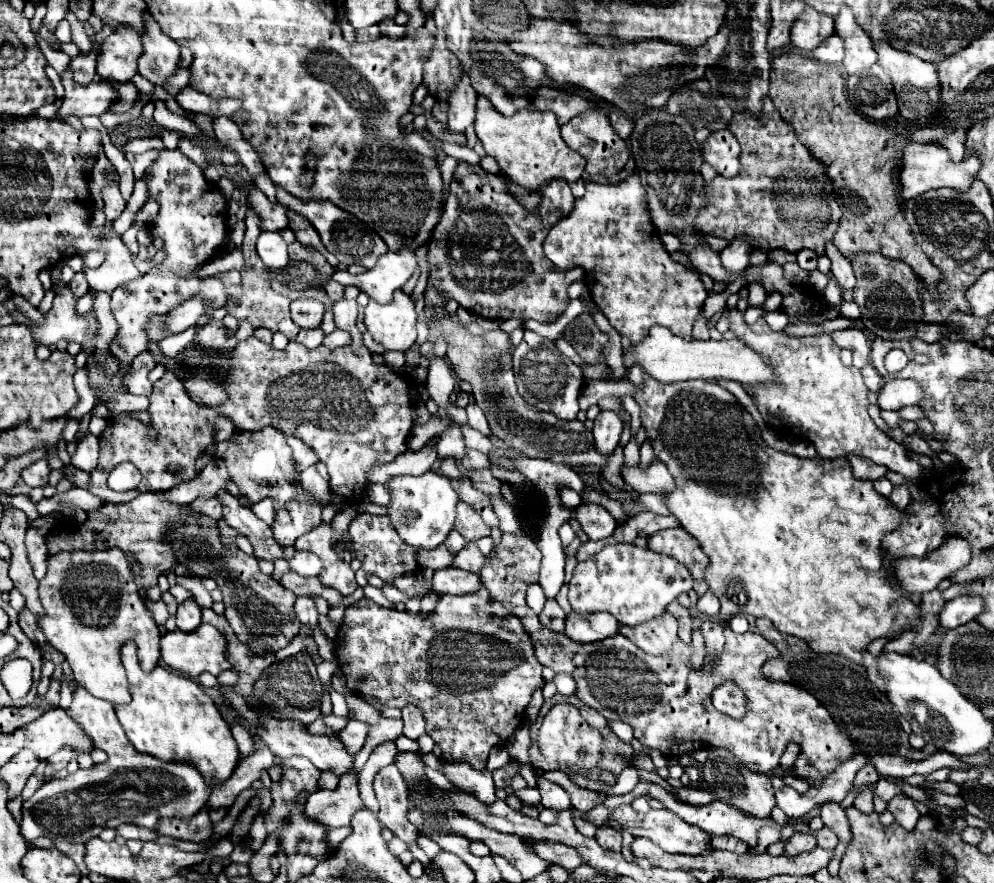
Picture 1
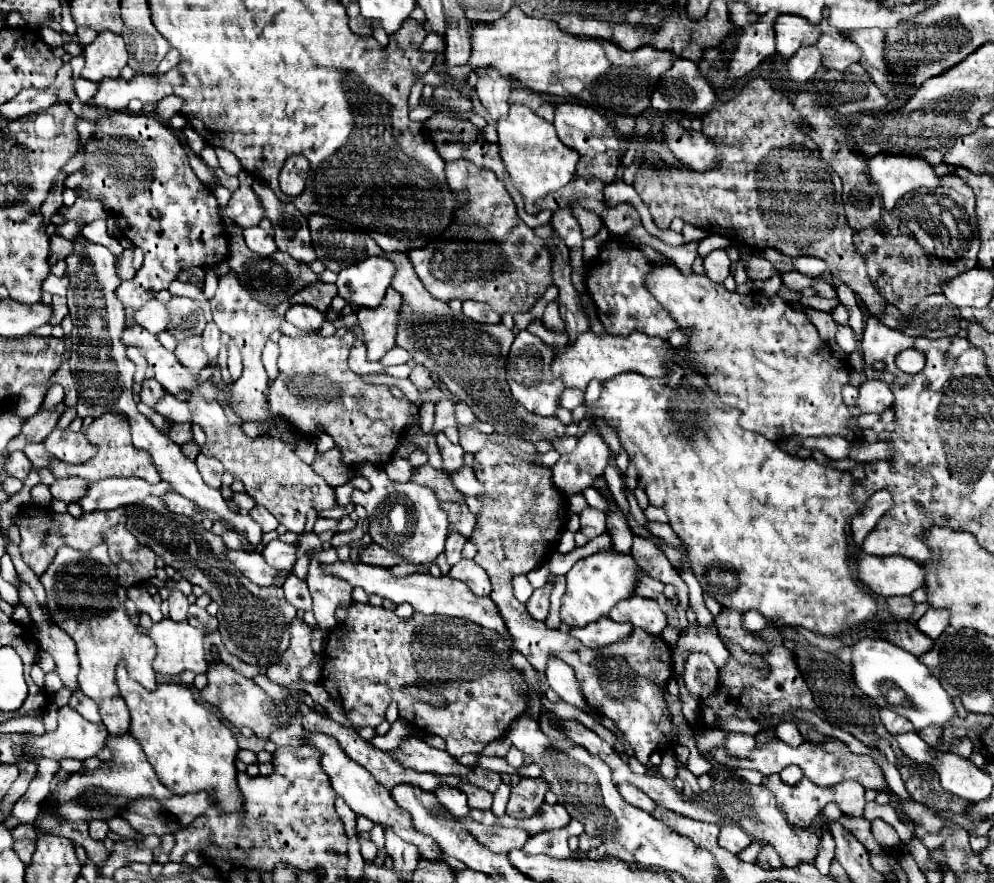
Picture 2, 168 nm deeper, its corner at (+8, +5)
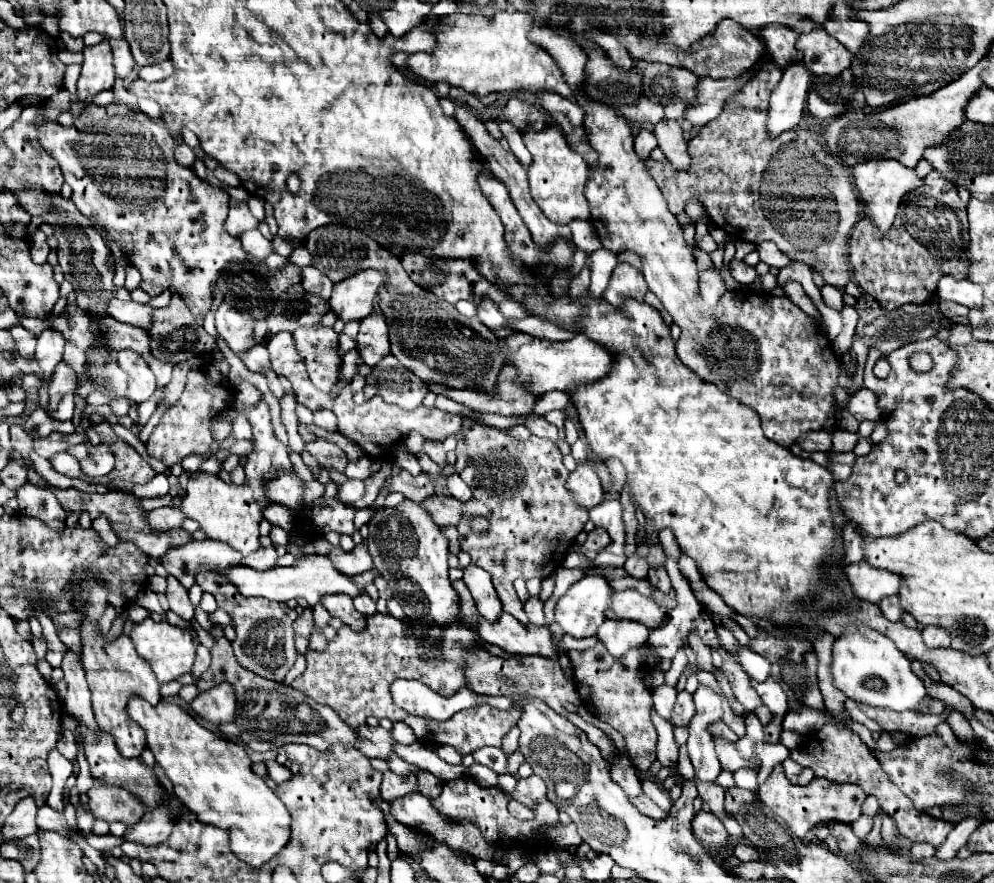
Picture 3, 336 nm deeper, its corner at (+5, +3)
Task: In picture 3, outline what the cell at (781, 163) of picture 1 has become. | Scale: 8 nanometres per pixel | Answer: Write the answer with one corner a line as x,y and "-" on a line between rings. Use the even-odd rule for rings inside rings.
767,63
761,71
745,83
745,87
727,99
719,117
709,122
689,141
693,165
689,171
679,171
668,161
645,161
647,171
659,185
669,211
673,215
685,211
689,199
703,203
709,223
721,227
735,241
803,241
801,261
823,273
825,283
843,289
853,273
847,269
849,237
837,237
837,219
861,219
861,201
851,181
851,167
839,157
831,155
827,145
817,141
815,133
795,127
779,137
767,137
767,105
775,85
781,79
781,69

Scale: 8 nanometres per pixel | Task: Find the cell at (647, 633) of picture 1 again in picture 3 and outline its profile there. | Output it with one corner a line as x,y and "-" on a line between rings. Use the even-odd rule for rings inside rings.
621,591
621,593
613,593
613,603
607,609
607,619
637,621
637,623
643,623
651,631
663,625
665,613
653,599
647,599
641,593

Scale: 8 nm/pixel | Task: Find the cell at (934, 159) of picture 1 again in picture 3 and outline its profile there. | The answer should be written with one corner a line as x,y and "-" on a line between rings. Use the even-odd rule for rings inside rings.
869,159
865,163
859,163
853,167
855,183
859,187
859,197
865,201
865,217
869,217
877,227
887,233
893,225
895,213
897,213
897,203
901,203
901,197
907,195
909,191
917,189
923,185
923,179
917,175
915,169
905,167
903,163
895,159

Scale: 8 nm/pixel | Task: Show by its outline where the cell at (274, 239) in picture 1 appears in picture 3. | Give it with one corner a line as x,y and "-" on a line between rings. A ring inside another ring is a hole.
255,229
255,231
247,231
247,233
243,233
243,237
239,237
239,239
241,239
243,249
245,249
247,253
251,253
253,257
257,257
259,261
267,259
267,257
273,253
273,249
271,249
271,241
265,239
257,229

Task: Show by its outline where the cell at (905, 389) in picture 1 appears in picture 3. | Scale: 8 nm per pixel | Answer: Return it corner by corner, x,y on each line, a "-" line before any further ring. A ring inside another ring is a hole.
861,387
859,391
855,391
853,399
849,401
849,413
857,419
857,421
881,421
879,415
879,399
875,397
875,393
871,393
871,389

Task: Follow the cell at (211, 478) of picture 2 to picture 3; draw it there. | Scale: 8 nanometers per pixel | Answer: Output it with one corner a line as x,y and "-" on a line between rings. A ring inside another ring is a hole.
166,494
157,498
142,499
140,505
145,511
151,511
159,507
170,505
172,500
173,497
170,494

